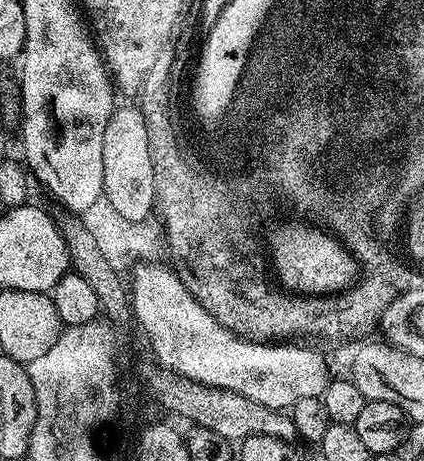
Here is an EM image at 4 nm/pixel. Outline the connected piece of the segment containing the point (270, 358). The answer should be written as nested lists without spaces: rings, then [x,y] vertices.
[[[146,269],[132,275],[130,302],[135,324],[143,328],[143,336],[152,336],[164,361],[203,385],[238,391],[254,403],[281,411],[291,410],[298,399],[324,396],[330,374],[328,361],[318,350],[307,349],[304,343],[263,345],[238,339],[197,308],[176,278],[163,270]]]

